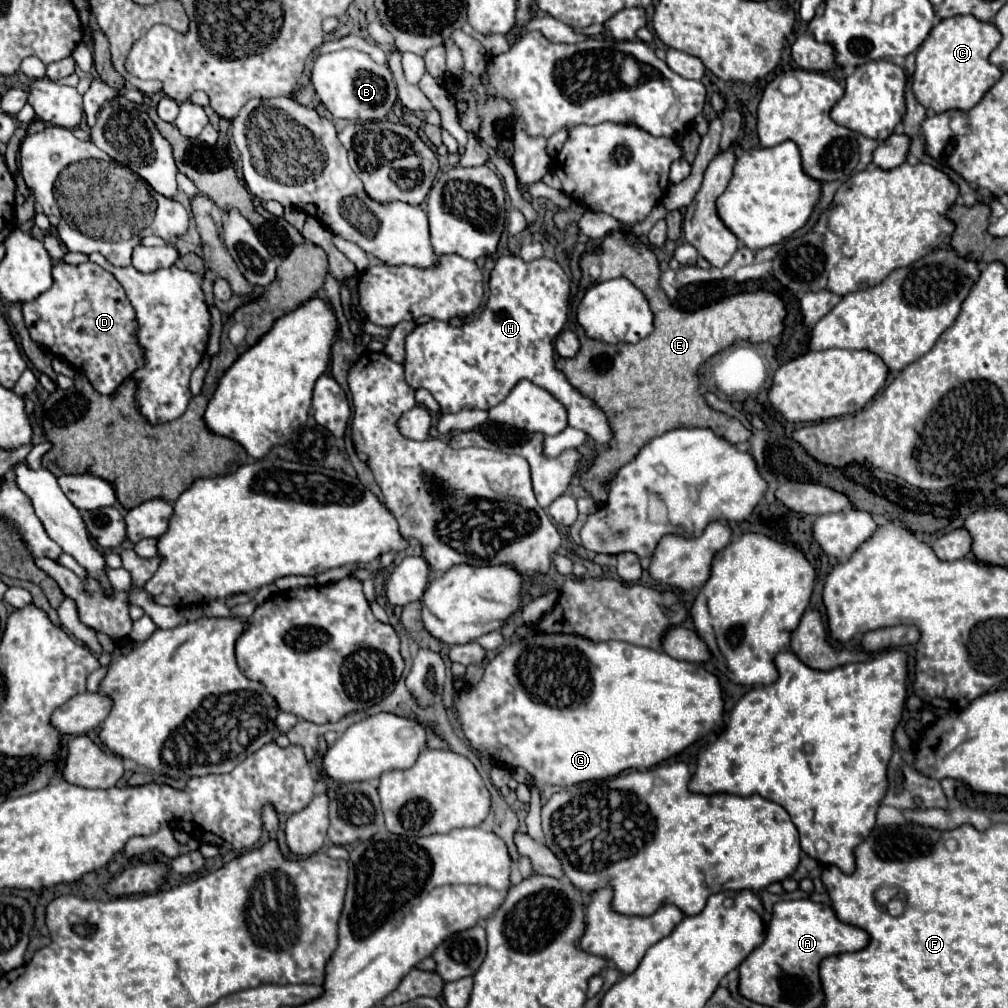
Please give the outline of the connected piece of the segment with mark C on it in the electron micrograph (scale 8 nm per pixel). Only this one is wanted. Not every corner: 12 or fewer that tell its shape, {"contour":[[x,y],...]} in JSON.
{"contour":[[940,21],[916,51],[916,101],[972,109],[1002,77],[998,29]]}

